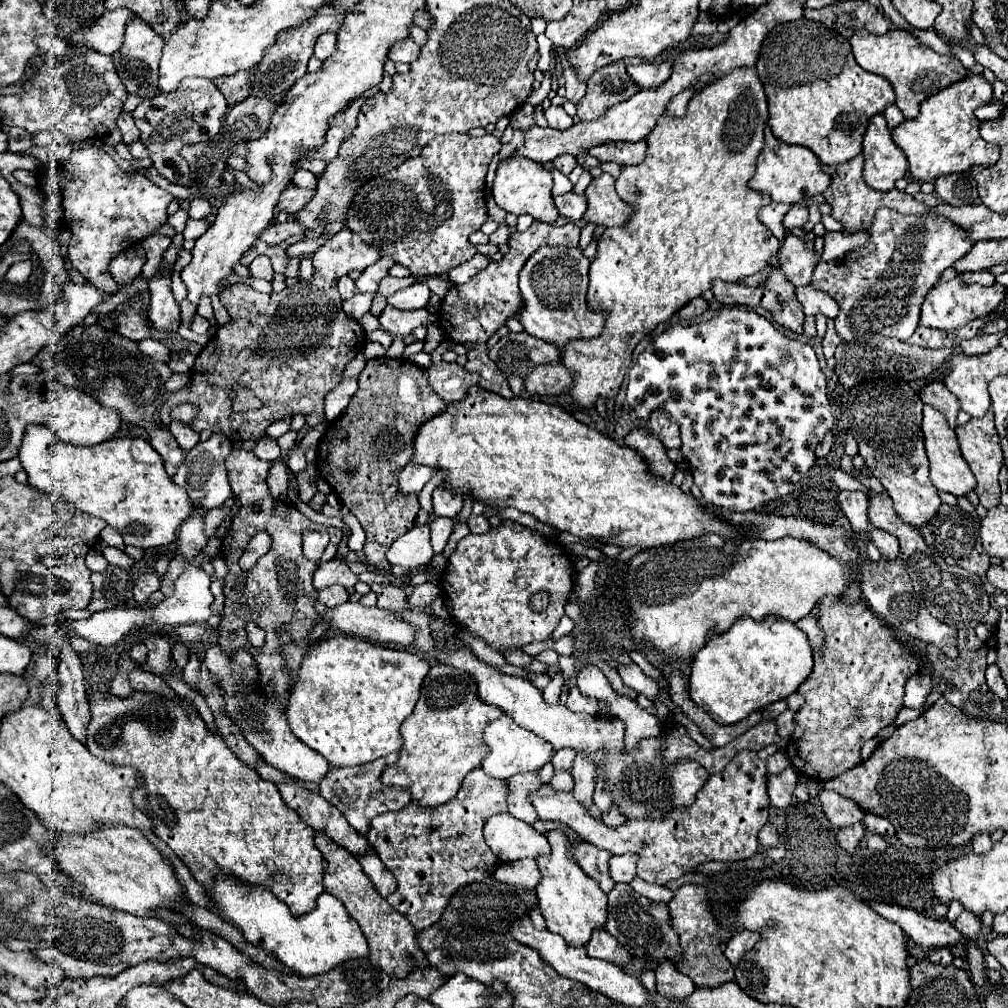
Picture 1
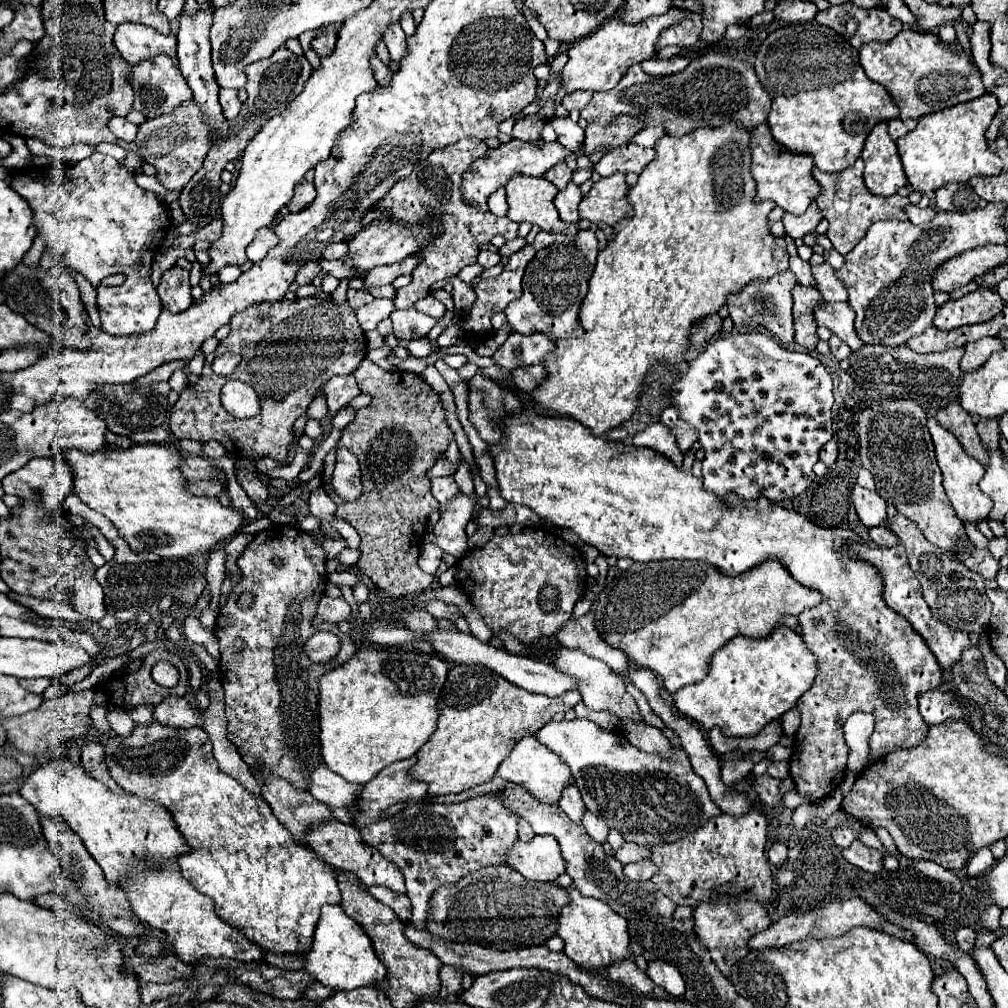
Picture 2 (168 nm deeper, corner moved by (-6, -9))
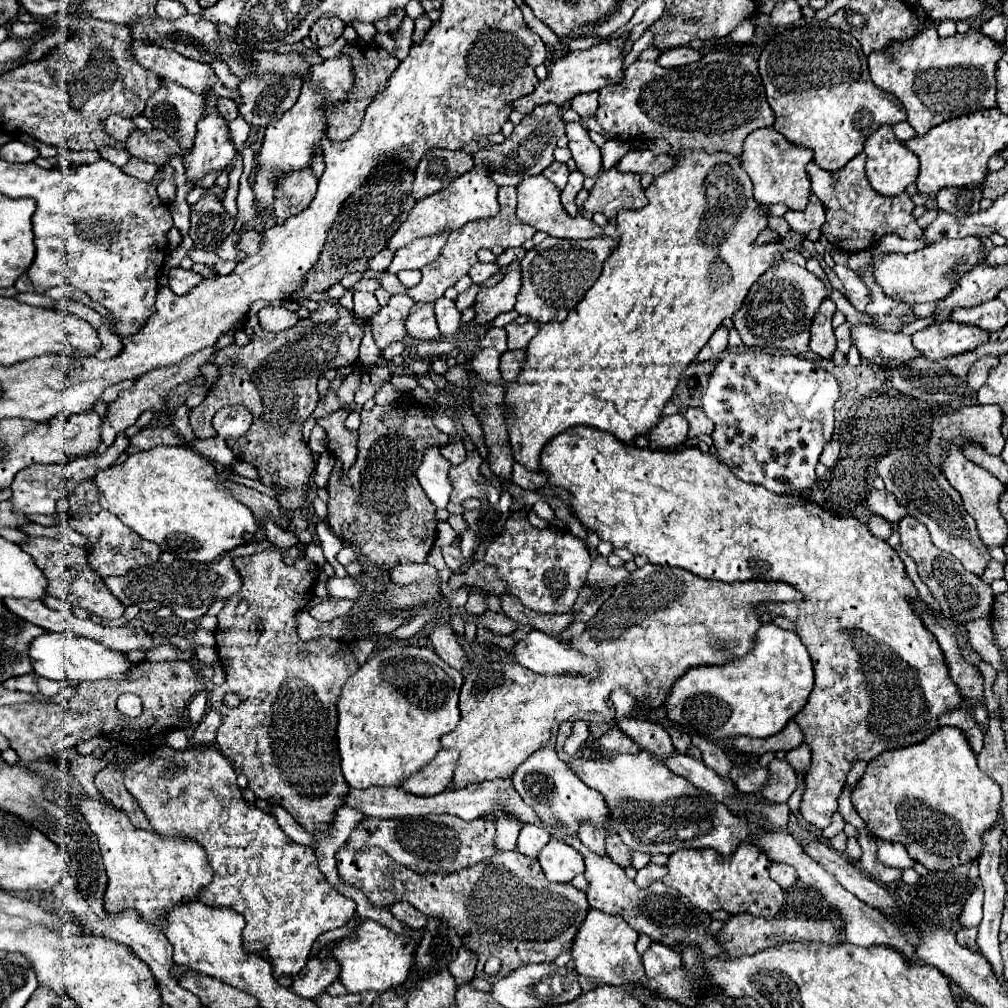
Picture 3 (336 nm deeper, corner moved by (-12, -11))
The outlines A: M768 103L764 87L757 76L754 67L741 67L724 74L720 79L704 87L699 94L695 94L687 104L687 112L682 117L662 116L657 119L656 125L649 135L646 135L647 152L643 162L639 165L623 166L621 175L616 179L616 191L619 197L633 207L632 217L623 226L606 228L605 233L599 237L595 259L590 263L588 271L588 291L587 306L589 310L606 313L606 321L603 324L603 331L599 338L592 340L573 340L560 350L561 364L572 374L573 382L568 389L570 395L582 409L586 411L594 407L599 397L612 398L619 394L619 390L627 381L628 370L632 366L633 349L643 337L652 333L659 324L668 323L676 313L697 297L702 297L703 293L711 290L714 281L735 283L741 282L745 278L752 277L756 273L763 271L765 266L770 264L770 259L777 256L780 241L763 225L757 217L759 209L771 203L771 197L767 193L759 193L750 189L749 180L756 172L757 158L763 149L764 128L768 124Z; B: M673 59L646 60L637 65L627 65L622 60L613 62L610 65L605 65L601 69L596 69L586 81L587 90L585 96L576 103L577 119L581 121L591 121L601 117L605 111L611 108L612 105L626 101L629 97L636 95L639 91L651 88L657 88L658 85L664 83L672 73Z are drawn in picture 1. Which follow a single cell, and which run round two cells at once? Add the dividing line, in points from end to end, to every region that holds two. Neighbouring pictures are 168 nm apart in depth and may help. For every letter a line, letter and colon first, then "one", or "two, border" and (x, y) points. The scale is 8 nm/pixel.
A: one
B: two, border (626, 67), (625, 70), (631, 79), (642, 89)

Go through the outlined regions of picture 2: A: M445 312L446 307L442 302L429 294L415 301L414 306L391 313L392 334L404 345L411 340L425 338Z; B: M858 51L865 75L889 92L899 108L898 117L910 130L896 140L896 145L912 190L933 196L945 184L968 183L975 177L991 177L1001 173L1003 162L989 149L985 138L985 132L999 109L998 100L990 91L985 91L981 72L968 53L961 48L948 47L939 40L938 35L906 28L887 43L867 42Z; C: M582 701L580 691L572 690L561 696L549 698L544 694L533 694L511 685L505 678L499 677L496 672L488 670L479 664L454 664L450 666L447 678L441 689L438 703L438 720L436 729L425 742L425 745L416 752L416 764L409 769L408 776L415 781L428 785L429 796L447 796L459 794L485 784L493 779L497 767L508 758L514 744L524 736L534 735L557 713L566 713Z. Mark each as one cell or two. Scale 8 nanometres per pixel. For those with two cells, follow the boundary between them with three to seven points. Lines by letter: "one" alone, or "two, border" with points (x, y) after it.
A: two, border (413, 307), (422, 313), (431, 315), (436, 320)
B: two, border (986, 92), (979, 97), (925, 113), (910, 131)
C: one

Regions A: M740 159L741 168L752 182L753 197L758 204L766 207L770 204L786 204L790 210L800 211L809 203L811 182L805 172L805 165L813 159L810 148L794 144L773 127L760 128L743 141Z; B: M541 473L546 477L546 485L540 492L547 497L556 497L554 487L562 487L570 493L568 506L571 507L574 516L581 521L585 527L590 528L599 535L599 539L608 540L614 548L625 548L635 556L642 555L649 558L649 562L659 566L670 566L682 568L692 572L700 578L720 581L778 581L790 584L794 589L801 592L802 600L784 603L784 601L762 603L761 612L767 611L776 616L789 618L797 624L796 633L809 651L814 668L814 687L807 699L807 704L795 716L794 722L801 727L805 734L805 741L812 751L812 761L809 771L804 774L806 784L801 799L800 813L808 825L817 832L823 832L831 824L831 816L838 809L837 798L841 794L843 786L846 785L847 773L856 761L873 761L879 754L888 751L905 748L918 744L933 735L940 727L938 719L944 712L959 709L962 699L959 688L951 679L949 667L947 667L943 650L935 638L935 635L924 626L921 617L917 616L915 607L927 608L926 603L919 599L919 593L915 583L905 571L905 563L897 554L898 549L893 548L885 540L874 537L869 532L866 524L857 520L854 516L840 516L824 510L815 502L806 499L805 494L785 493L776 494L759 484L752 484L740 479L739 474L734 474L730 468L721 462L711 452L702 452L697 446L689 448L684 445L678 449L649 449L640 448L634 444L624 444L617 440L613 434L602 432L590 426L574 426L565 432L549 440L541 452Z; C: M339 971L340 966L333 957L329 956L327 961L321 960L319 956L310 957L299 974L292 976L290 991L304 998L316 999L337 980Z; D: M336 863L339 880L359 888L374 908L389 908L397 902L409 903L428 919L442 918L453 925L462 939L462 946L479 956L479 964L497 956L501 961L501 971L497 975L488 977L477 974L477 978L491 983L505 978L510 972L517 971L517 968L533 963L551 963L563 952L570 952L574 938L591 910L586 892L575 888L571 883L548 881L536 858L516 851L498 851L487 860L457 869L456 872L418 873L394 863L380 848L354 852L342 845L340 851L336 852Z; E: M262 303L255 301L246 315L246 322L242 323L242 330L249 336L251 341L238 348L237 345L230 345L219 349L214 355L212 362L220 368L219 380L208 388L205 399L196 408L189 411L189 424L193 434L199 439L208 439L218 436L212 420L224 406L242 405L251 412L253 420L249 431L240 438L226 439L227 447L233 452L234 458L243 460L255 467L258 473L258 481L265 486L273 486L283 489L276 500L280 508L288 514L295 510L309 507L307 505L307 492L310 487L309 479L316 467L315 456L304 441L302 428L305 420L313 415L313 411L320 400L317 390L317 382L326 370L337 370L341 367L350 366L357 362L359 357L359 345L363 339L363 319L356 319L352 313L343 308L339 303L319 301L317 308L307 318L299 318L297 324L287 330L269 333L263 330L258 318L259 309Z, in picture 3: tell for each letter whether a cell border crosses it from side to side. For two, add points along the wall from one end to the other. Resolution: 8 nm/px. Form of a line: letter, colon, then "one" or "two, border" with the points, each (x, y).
A: one
B: one
C: one
D: one
E: one

